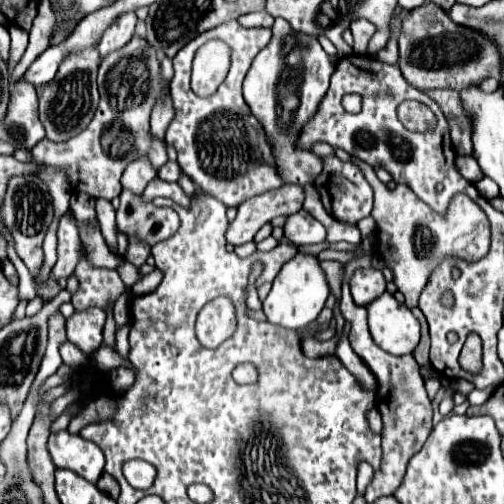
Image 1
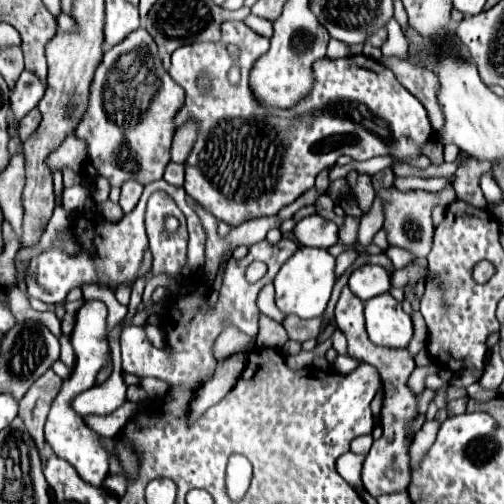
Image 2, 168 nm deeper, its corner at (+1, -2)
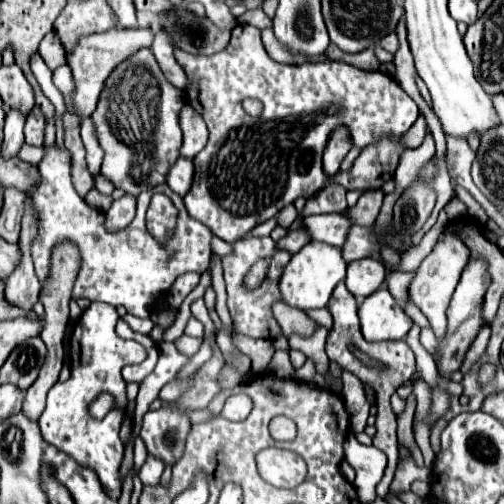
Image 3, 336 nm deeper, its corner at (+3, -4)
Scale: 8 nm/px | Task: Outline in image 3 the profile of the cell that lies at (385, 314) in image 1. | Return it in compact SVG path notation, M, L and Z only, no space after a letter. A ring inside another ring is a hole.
M383 286L359 304L359 320L363 336L369 342L401 340L411 330L413 322L403 312L401 304Z

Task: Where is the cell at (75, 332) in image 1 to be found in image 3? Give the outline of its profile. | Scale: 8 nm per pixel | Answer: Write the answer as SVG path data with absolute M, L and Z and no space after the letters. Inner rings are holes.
M91 304L83 316L77 320L71 336L71 376L67 382L57 382L47 394L47 406L39 418L41 436L47 444L61 448L71 454L79 464L93 468L103 484L103 490L109 498L121 496L121 460L123 460L123 442L119 440L119 428L123 420L123 410L127 406L125 380L121 378L121 368L125 364L143 362L147 352L135 340L123 340L115 334L115 324L119 316L113 306ZM99 394L111 394L117 408L111 410L105 418L97 420L89 414L91 402Z

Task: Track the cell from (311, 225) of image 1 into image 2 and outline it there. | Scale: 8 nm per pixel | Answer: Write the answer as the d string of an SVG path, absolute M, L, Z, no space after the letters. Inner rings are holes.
M319 214L305 216L301 222L297 222L293 228L293 234L301 246L329 248L337 244L337 224L331 220L325 220Z

